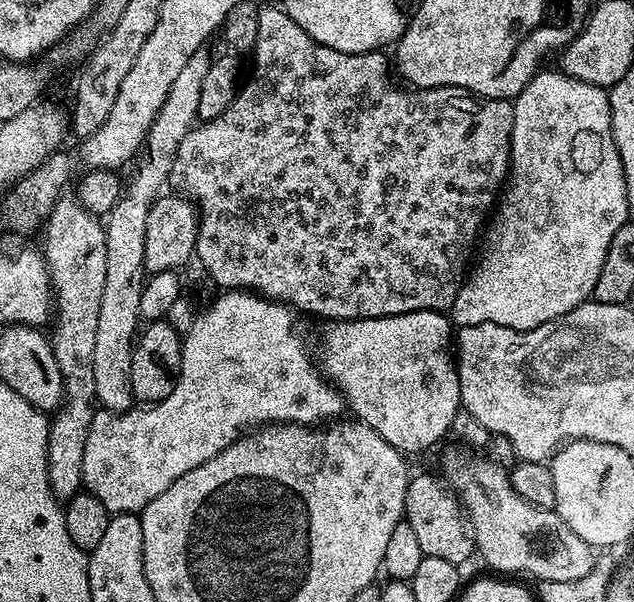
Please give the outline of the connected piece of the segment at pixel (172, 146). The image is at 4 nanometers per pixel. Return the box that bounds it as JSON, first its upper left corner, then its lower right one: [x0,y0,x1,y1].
[94,47,213,412]

